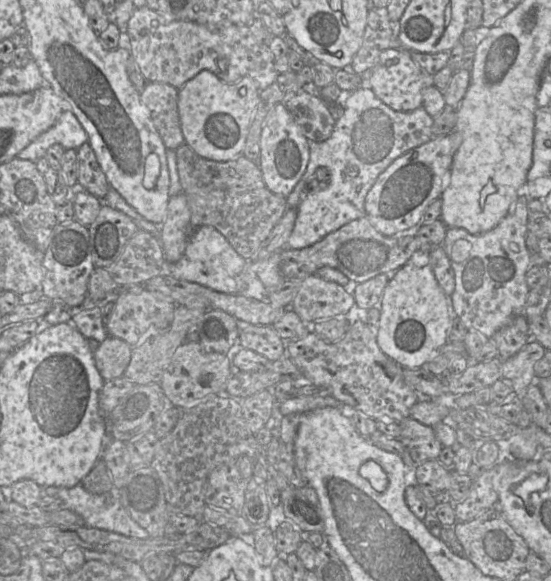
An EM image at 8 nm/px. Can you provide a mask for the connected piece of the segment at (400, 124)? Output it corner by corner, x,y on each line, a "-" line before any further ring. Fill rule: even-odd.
358,88
349,94
345,94
343,114
337,118
330,137
322,142
310,141
309,161
302,181
311,177
318,167
326,167
330,178
325,189
319,189
310,193
297,208
297,217
293,231
287,241
287,247
291,249
303,249
322,240
326,235
338,230
345,224
366,216
365,198
373,186
377,177
397,157
414,149
433,138
433,118
423,107
412,111
396,111
383,103
370,88
-
351,168
356,168
356,174
350,174

